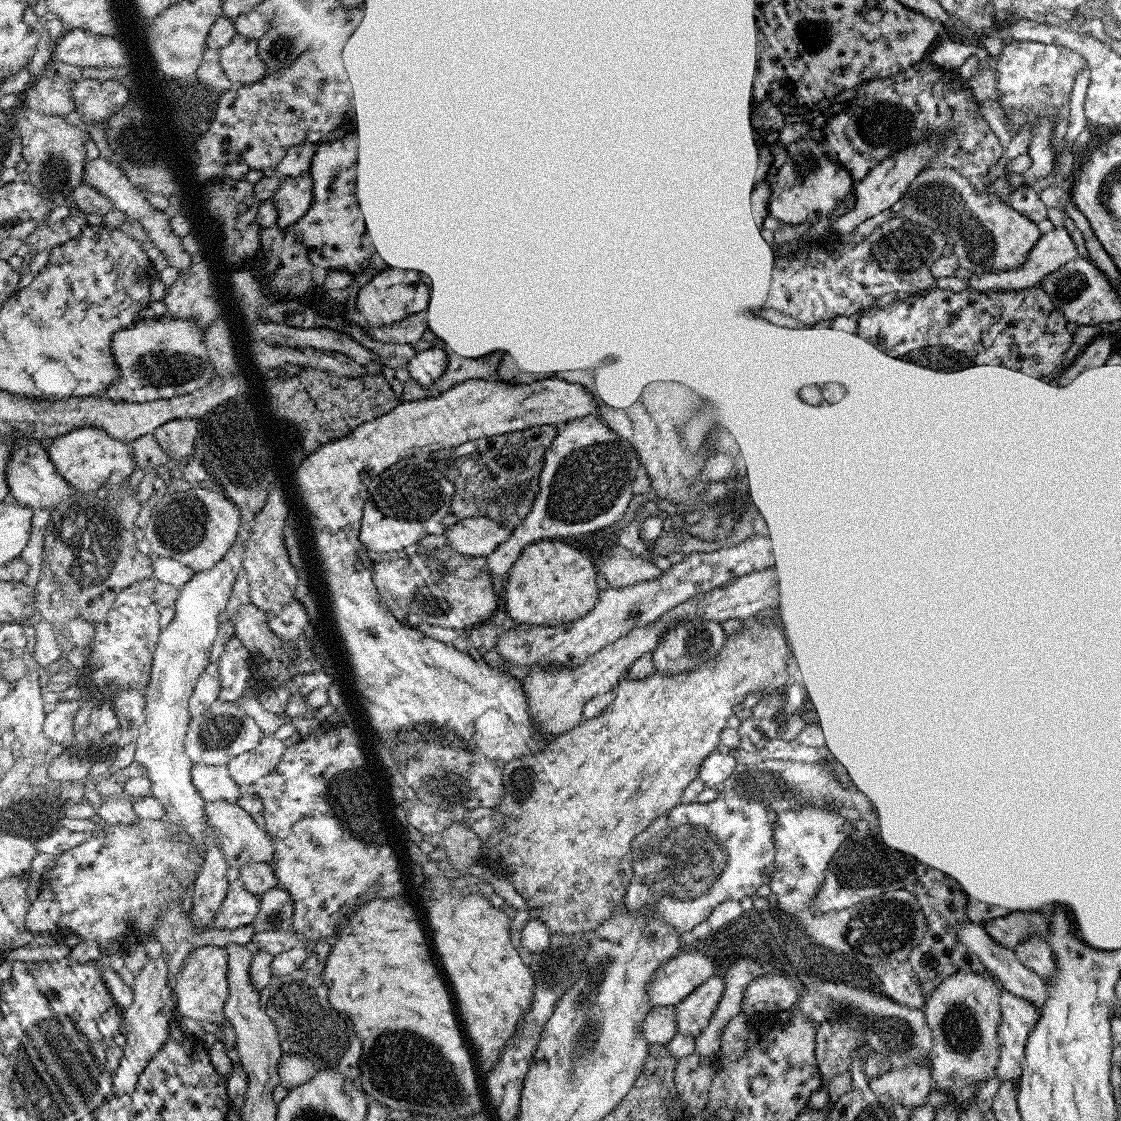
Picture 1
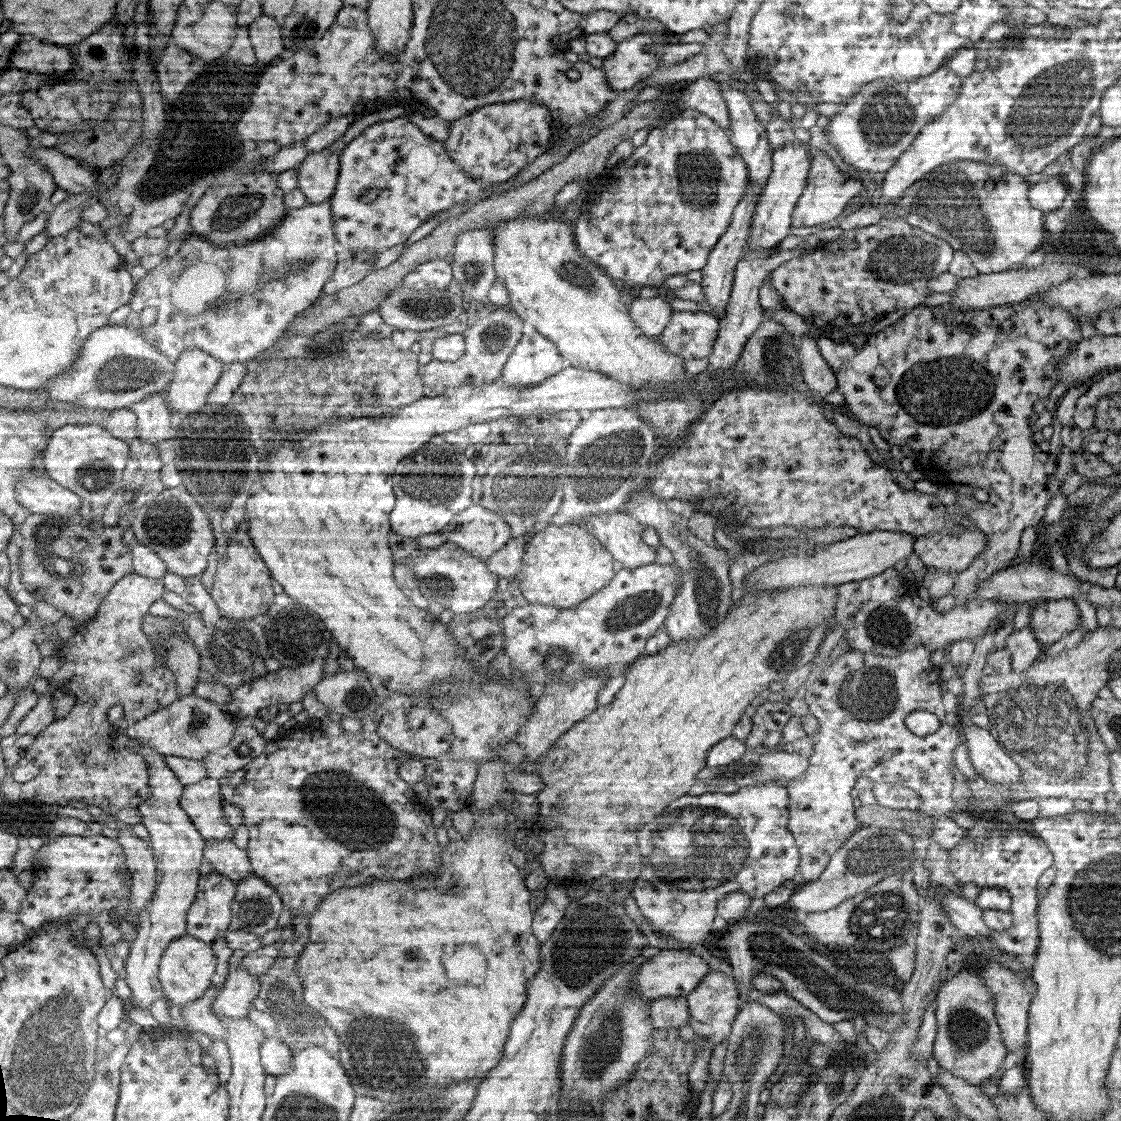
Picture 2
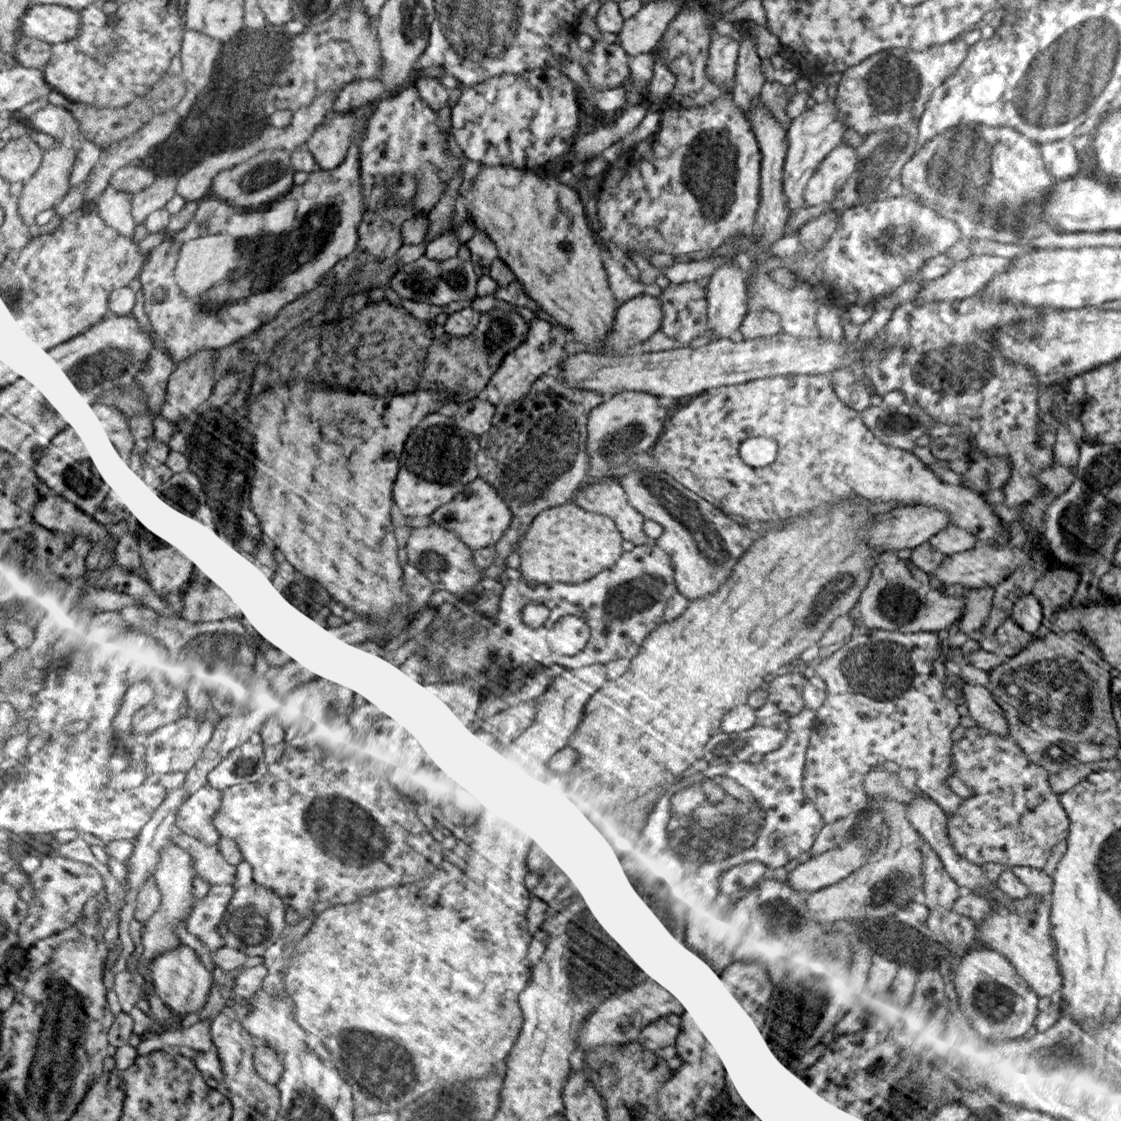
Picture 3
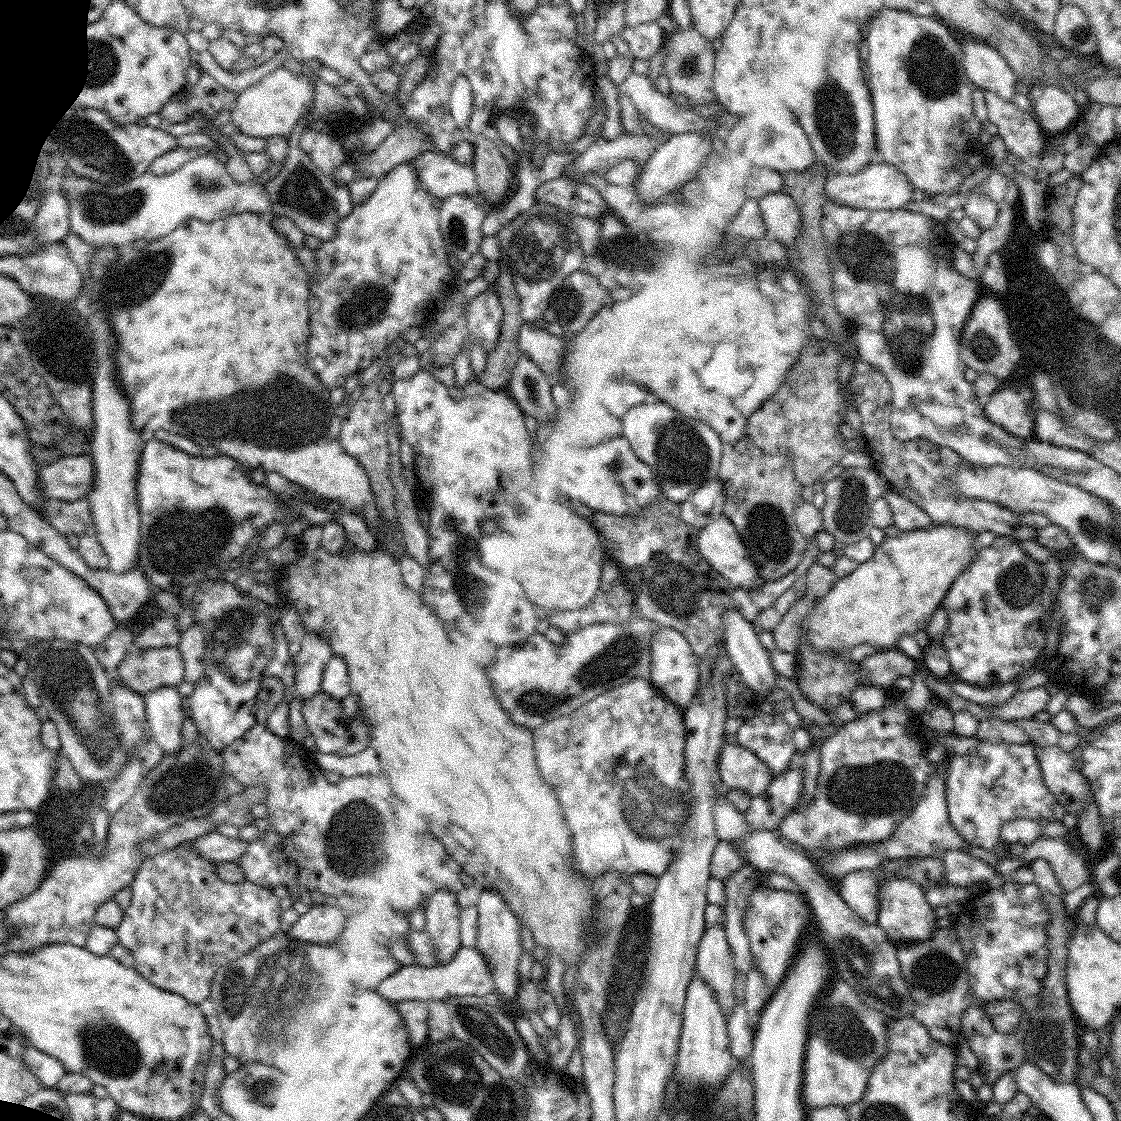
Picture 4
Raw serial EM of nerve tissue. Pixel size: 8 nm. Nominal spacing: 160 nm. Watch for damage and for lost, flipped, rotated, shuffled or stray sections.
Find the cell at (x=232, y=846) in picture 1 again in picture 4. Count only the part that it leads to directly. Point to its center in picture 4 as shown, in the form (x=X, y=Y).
(x=442, y=178)

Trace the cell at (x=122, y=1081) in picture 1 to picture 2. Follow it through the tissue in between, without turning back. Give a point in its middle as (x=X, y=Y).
(x=179, y=848)

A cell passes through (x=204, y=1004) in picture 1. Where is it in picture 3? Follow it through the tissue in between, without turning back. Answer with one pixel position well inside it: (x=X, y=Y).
(x=181, y=980)

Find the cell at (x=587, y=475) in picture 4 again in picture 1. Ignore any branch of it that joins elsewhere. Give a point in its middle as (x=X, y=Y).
(x=478, y=537)

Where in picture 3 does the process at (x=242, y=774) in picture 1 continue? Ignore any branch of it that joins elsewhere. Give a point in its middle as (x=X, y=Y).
(x=245, y=765)

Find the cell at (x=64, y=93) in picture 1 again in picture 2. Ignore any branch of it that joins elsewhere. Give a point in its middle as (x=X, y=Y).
(x=10, y=110)

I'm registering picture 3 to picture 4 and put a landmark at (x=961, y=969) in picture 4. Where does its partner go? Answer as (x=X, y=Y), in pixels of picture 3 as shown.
(x=880, y=52)

